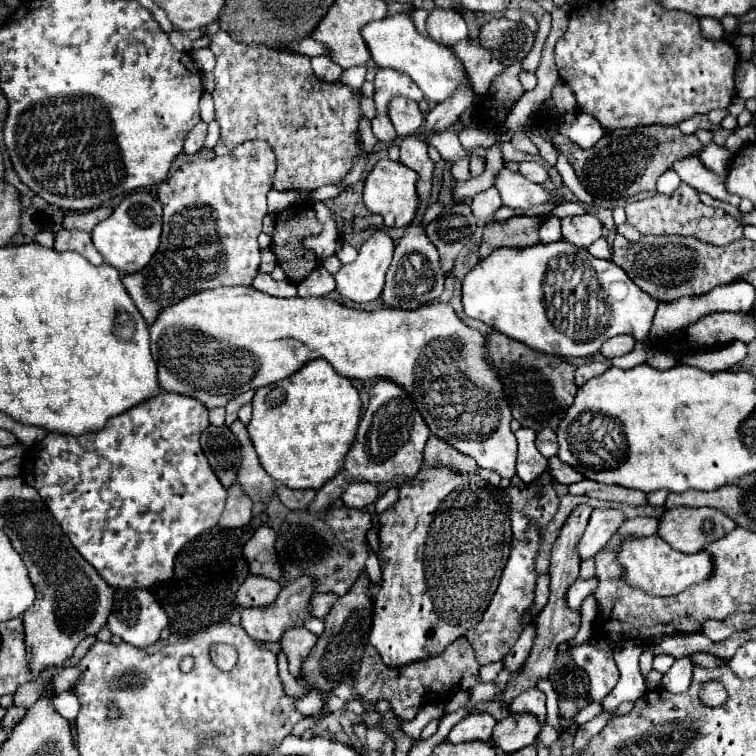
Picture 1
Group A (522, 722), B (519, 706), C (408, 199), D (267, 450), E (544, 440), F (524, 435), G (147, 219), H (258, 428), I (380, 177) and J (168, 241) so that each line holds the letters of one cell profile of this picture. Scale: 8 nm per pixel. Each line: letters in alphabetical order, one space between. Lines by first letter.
A
B
C I
D H
E
F
G
J

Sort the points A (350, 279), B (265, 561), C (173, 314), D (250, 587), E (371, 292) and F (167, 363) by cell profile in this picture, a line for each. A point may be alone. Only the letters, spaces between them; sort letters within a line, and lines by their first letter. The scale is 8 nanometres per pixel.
A E
B
C F
D

